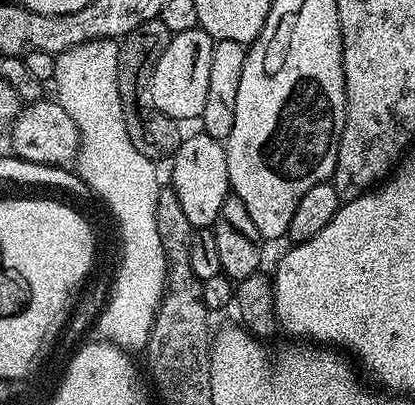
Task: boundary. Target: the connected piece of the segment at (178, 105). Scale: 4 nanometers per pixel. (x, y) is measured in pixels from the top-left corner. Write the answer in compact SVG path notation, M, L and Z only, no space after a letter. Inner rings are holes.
M197 26L175 33L170 46L162 50L162 58L158 58L158 66L154 66L152 75L152 97L154 106L158 106L158 110L162 110L162 114L166 114L171 120L195 121L202 114L202 106L206 106L206 90L210 87L213 43L212 36Z

